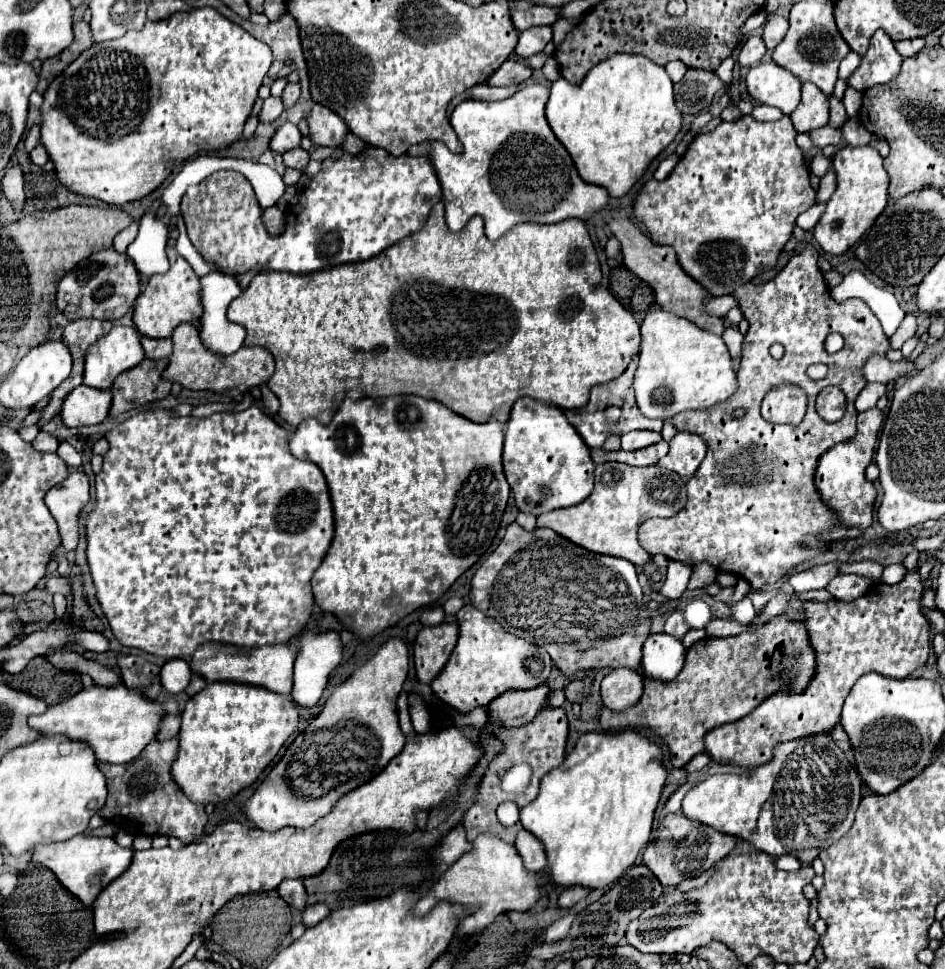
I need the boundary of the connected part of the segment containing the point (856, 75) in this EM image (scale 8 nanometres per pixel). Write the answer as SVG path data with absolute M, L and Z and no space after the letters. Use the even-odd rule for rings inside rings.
M876 31L870 39L870 47L862 57L858 69L848 77L848 85L856 91L864 91L878 83L892 81L900 71L902 55L894 49L892 39L884 31Z

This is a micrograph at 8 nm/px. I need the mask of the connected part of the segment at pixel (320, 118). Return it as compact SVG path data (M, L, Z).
M314 105L306 115L310 125L310 139L315 146L340 147L348 135L348 127L344 119L340 119L334 111L324 105Z

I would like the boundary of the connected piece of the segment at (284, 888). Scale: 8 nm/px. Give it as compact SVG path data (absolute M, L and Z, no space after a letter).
M284 879L278 885L280 897L294 909L304 909L306 907L306 891L302 885L302 879Z

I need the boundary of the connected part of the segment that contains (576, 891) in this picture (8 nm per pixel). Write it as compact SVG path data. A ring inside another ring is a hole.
M572 887L572 889L564 889L560 895L558 895L558 907L562 909L570 909L574 907L580 899L584 899L588 893L588 889L584 887Z

